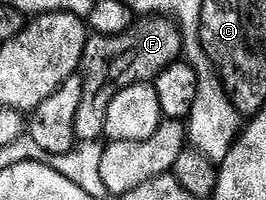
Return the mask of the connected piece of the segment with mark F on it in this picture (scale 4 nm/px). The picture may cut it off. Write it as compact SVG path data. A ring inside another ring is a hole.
M145 16L136 19L135 24L125 30L125 34L92 35L85 46L81 65L83 97L77 110L76 141L100 139L105 126L105 110L109 110L112 98L121 90L125 90L125 86L153 82L183 55L183 40L179 27L174 20L166 16Z

